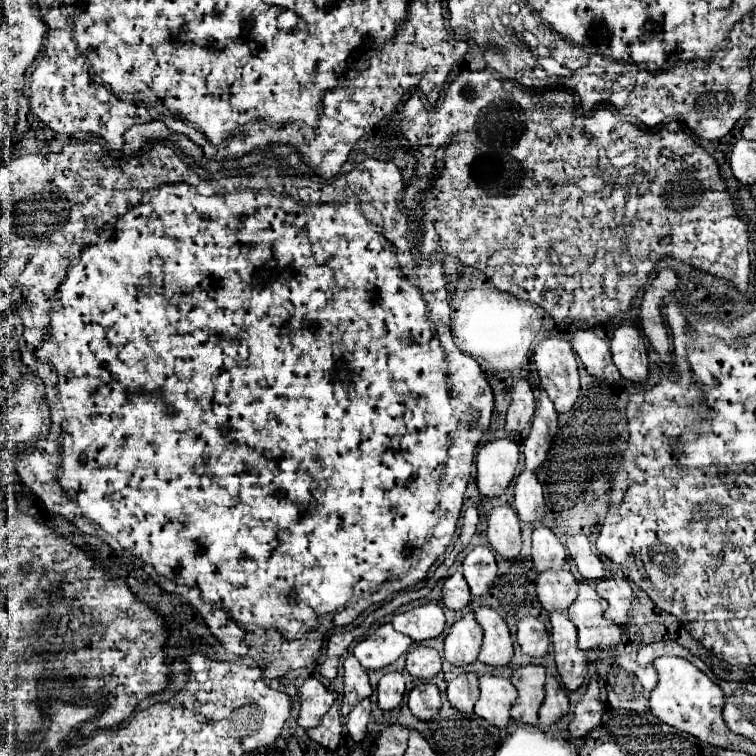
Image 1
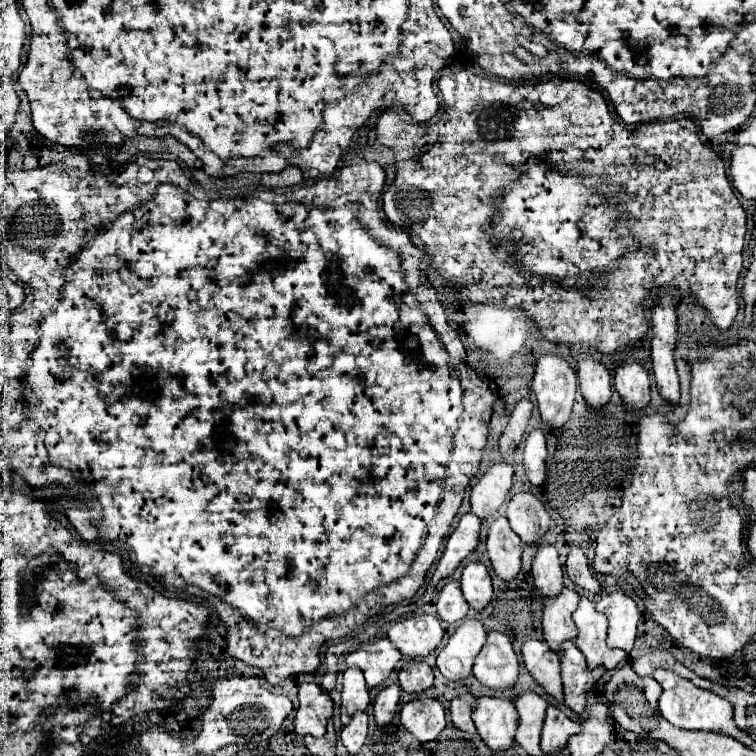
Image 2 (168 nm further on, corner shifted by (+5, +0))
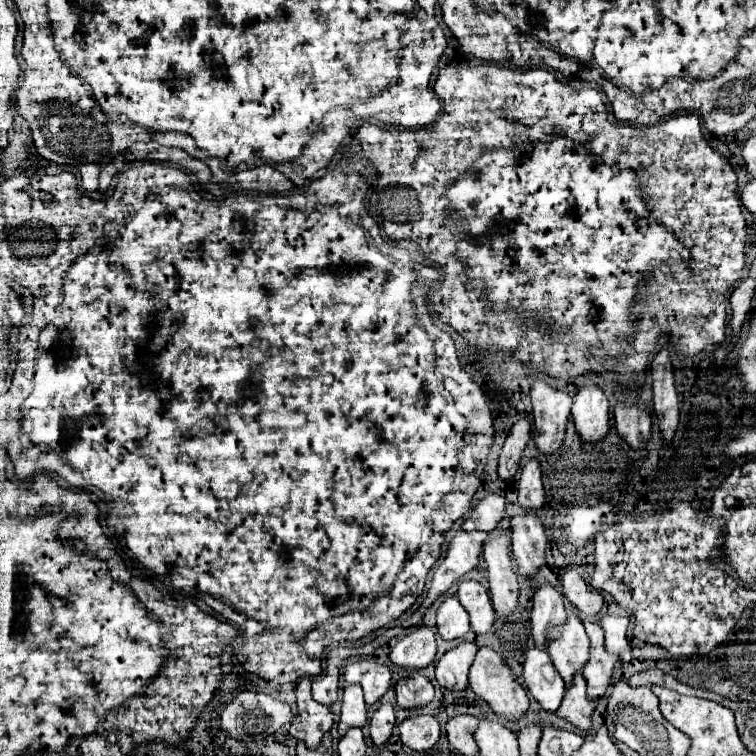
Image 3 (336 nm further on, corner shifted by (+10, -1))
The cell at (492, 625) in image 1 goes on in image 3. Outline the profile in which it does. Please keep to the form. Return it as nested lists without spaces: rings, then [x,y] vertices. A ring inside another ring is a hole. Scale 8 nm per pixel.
[[[490,646],[478,648],[478,654],[476,654],[476,660],[474,660],[472,668],[470,668],[468,680],[470,680],[470,684],[468,684],[470,690],[472,690],[476,696],[484,698],[484,700],[490,704],[490,708],[492,708],[500,718],[518,720],[518,718],[522,718],[524,712],[528,710],[528,696],[526,696],[524,688],[514,680],[514,674],[512,674],[510,666],[504,662],[502,654],[496,652],[494,648],[490,648]]]

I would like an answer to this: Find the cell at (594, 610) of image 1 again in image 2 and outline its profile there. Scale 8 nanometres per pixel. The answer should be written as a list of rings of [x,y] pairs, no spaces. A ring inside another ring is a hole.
[[[581,597],[579,609],[573,615],[573,621],[579,629],[575,645],[587,657],[587,667],[605,667],[615,669],[627,653],[623,649],[609,649],[605,643],[607,637],[607,617],[595,611],[595,603],[589,597]]]

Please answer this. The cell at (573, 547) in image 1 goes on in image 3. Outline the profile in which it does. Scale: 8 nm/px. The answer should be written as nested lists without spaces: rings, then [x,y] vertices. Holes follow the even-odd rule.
[[[570,566],[564,574],[564,580],[562,580],[562,592],[564,596],[578,608],[582,610],[586,616],[596,616],[602,606],[604,606],[604,598],[600,596],[600,592],[592,590],[584,578],[580,576],[580,572]]]

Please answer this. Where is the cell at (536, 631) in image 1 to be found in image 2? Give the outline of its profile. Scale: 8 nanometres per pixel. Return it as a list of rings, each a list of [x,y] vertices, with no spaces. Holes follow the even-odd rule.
[[[523,637],[523,661],[529,675],[551,695],[555,701],[563,703],[563,681],[561,681],[561,667],[559,655],[553,653],[547,643],[541,643],[531,637]]]

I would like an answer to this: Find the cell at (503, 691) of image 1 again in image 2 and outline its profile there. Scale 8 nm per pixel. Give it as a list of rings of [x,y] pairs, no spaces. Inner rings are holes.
[[[481,697],[473,711],[473,723],[485,745],[491,751],[501,751],[515,743],[519,715],[515,705],[507,699]]]

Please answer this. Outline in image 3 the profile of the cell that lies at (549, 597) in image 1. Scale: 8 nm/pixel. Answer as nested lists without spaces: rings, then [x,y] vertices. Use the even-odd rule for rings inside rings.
[[[570,614],[564,624],[548,628],[546,652],[550,654],[566,686],[570,686],[572,676],[580,672],[588,660],[588,636],[576,614]]]

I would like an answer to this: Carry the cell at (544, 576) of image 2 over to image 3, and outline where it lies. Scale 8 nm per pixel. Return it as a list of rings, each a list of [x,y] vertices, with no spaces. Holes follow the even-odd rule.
[[[544,582],[534,592],[532,602],[534,602],[532,616],[530,616],[532,638],[536,646],[546,646],[546,628],[554,624],[562,624],[566,620],[564,596],[550,582]]]

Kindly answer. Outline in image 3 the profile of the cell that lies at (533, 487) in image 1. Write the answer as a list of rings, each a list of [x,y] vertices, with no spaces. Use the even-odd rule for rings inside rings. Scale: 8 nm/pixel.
[[[534,512],[518,514],[510,518],[510,530],[518,570],[524,576],[534,576],[544,564],[544,550],[548,544],[542,520]]]

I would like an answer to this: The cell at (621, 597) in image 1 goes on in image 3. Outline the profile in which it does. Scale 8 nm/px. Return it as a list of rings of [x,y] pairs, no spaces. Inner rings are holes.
[[[604,614],[598,624],[604,628],[606,632],[606,650],[614,652],[614,654],[628,654],[632,650],[630,640],[626,636],[630,618],[628,616],[620,616],[620,614]]]

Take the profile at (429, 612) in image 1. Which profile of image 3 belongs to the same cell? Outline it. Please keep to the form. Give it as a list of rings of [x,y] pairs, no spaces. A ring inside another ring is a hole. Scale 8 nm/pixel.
[[[432,626],[416,628],[390,648],[390,660],[410,670],[428,666],[434,660],[434,656],[436,656],[436,630]]]

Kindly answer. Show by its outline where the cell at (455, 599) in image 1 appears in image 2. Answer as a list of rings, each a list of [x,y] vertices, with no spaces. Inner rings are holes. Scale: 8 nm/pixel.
[[[451,581],[441,589],[439,599],[437,599],[437,613],[449,625],[459,623],[467,617],[469,605],[463,599],[463,593],[461,593],[461,587],[457,581]]]

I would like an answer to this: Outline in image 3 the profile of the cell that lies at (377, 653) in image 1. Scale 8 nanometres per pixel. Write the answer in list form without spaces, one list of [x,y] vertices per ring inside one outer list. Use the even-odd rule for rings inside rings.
[[[354,658],[344,668],[344,680],[356,682],[364,688],[364,700],[366,704],[374,704],[382,698],[382,694],[390,686],[392,672],[386,664],[380,664],[376,660],[368,658]]]

